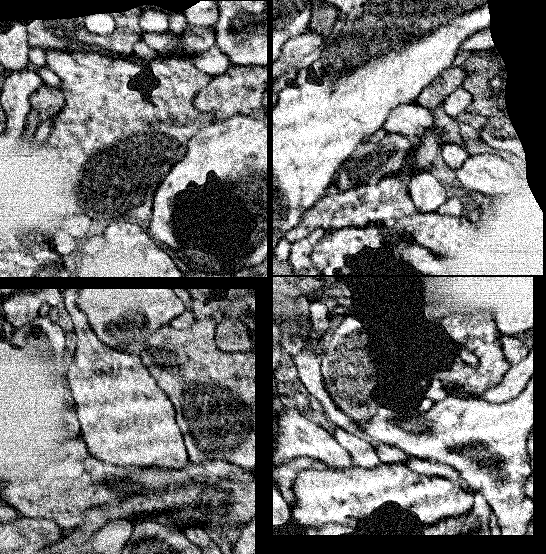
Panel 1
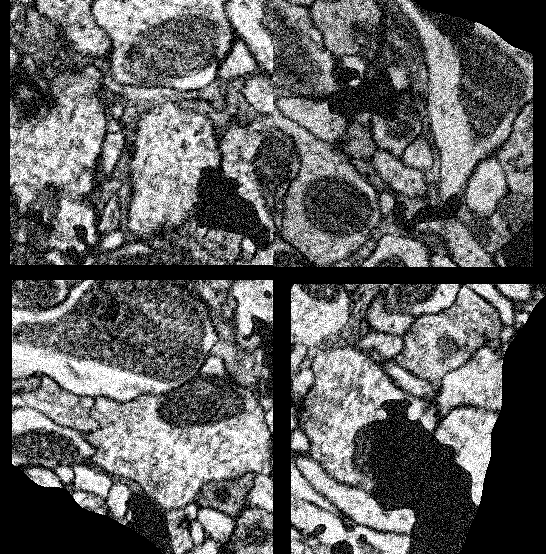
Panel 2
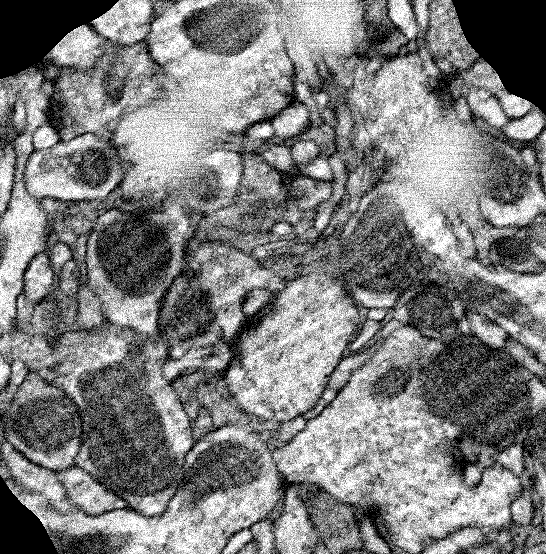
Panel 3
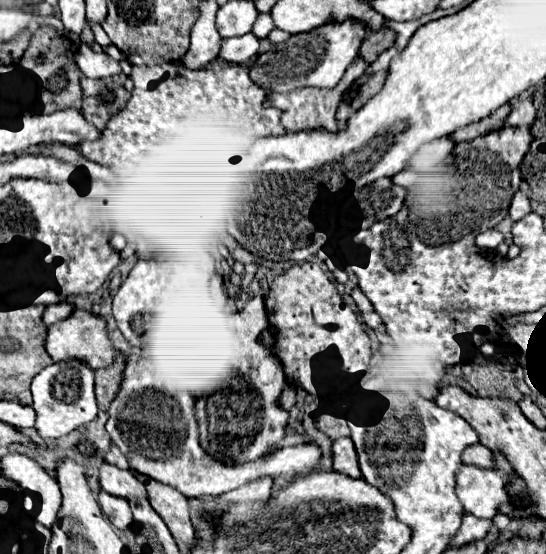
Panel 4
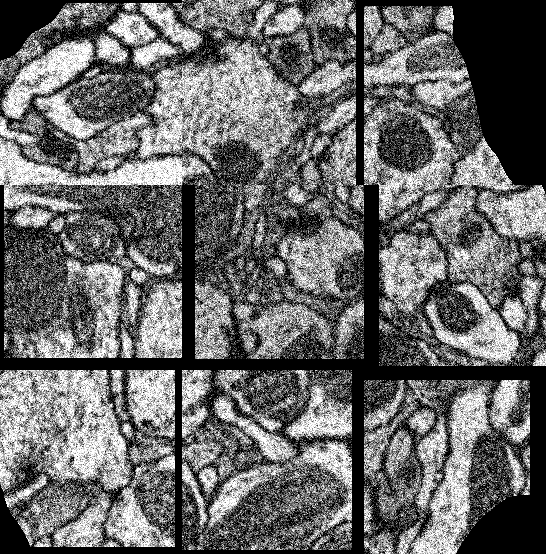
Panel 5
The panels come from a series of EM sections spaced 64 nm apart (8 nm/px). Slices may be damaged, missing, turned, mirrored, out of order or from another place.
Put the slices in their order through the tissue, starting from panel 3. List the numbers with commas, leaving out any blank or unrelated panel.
3, 5, 4, 2, 1

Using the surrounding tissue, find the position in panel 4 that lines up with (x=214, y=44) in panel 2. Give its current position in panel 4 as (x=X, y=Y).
(x=378, y=459)

